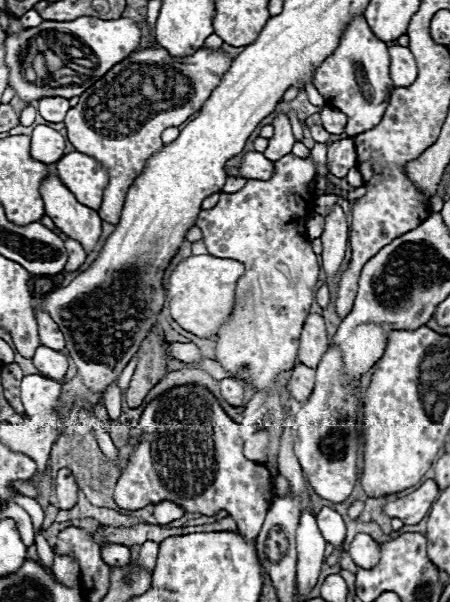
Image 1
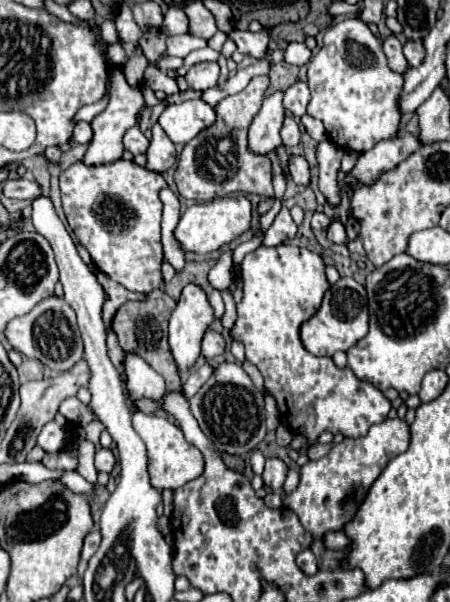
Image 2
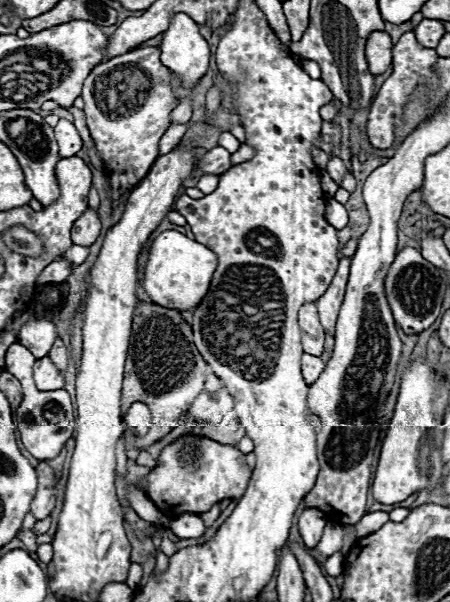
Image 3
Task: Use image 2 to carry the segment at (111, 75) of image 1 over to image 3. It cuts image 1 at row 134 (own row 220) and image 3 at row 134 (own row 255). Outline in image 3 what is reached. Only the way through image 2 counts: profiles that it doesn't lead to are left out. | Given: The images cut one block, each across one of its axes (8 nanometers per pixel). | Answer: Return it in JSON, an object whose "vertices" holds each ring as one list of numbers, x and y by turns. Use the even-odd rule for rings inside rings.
{"vertices":[[156,46,136,48,98,64,84,82,86,122,94,148,104,162,104,178,112,208,124,204,124,196,142,182,158,158,158,142,170,126,170,112,178,100,172,92,172,72,160,62]]}

